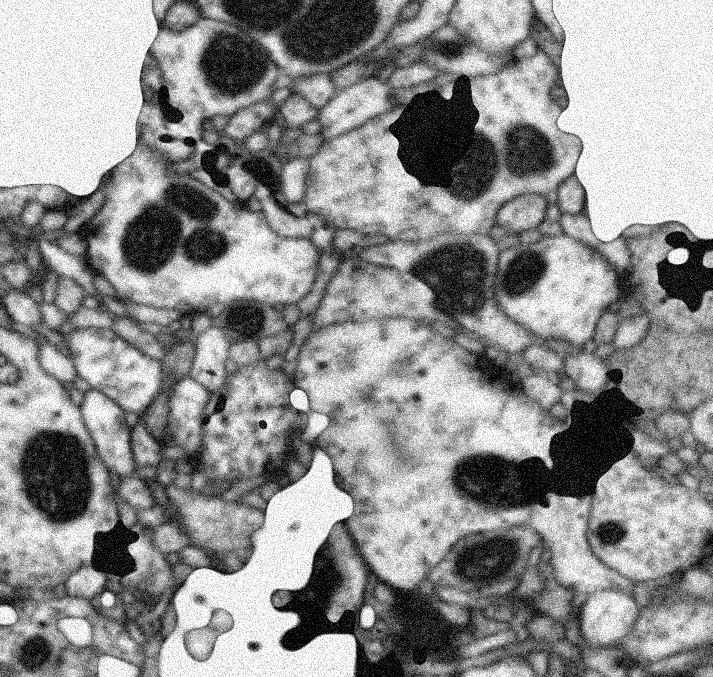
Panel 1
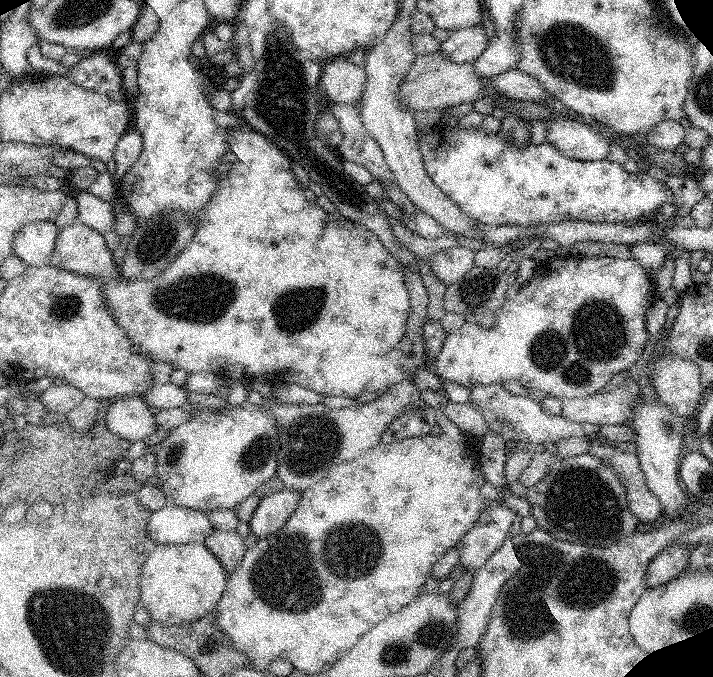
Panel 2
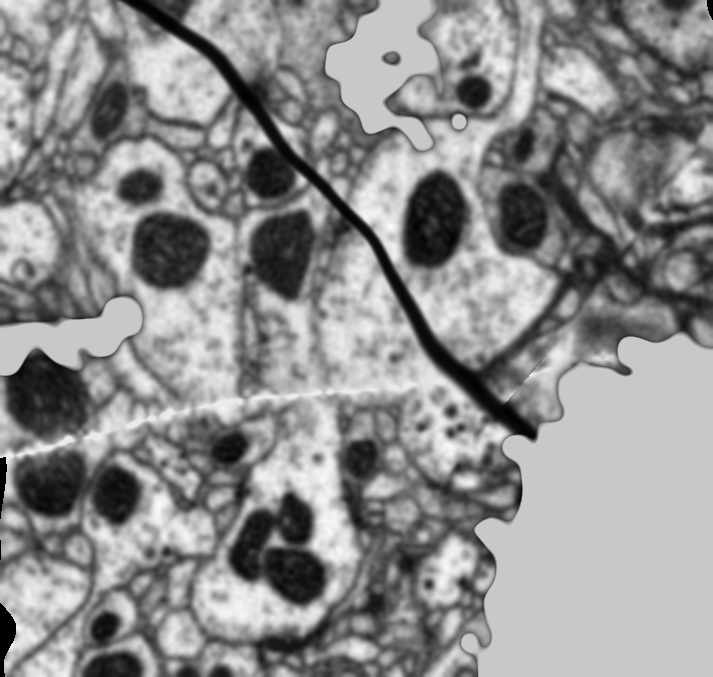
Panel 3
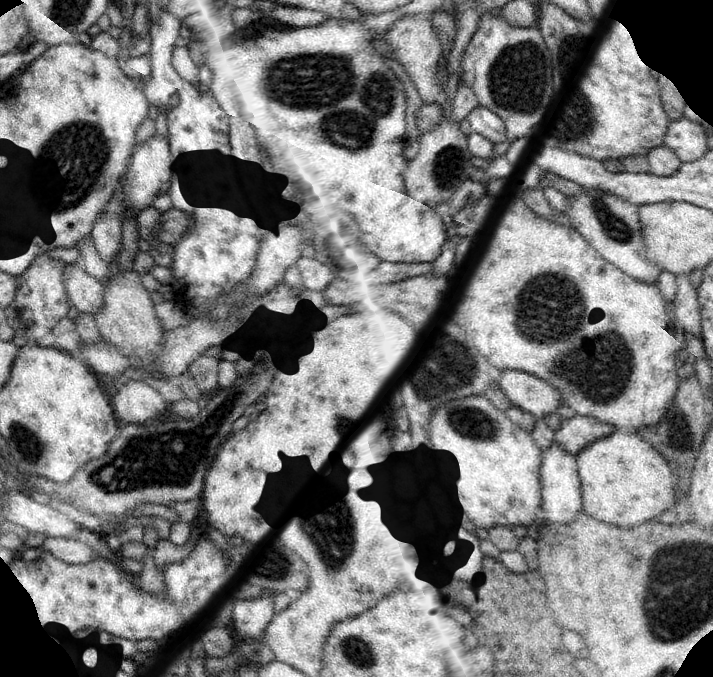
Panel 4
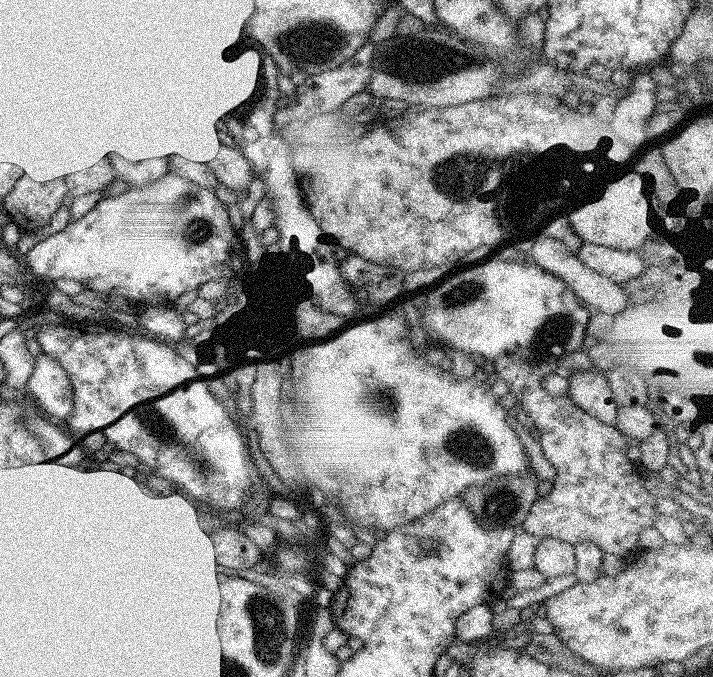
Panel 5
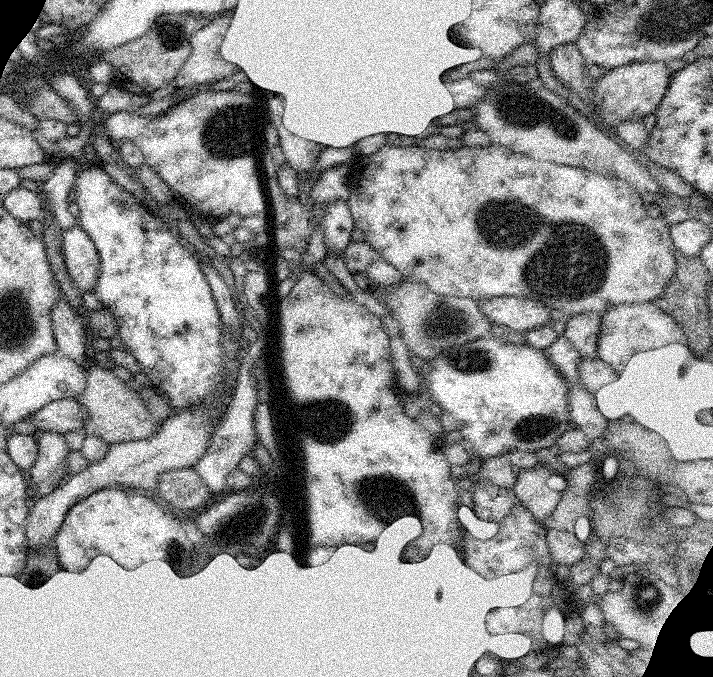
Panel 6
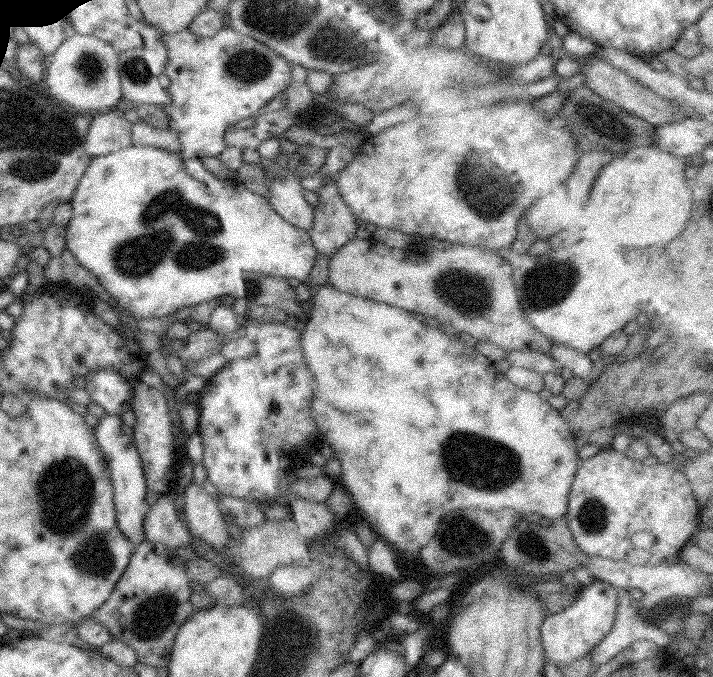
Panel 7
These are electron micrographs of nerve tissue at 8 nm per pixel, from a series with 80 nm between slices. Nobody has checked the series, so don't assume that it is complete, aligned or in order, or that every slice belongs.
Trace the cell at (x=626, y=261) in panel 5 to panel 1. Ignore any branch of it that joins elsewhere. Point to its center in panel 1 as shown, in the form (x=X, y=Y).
(x=612, y=247)

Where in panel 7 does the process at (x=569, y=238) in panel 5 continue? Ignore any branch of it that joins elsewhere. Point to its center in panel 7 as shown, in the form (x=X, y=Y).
(x=580, y=182)

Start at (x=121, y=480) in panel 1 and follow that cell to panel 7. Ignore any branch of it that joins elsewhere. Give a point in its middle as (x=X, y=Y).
(x=162, y=524)

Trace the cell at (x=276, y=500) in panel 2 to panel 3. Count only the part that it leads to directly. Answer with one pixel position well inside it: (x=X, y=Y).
(x=210, y=186)

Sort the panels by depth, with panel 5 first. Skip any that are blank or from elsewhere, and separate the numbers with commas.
5, 6, 2, 4, 1, 3, 7

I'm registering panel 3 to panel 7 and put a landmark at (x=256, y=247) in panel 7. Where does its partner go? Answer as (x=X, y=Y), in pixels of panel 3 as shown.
(x=311, y=460)

